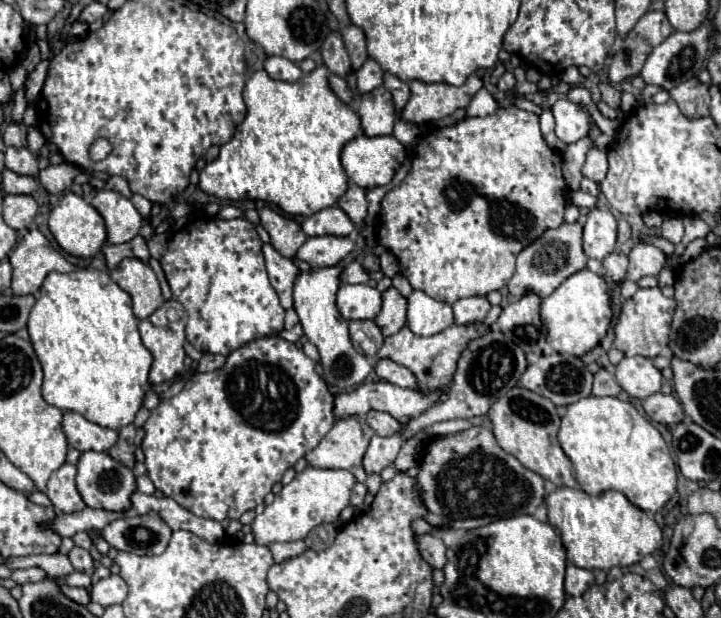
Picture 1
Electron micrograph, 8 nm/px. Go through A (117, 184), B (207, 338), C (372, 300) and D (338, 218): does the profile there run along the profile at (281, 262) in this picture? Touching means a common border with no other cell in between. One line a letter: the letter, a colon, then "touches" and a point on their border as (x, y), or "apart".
A: apart
B: touches (269, 279)
C: apart
D: apart

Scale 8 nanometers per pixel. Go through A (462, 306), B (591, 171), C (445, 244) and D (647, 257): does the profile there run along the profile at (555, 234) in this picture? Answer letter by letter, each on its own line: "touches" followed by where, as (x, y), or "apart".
A: apart
B: apart
C: touches (525, 247)
D: apart

